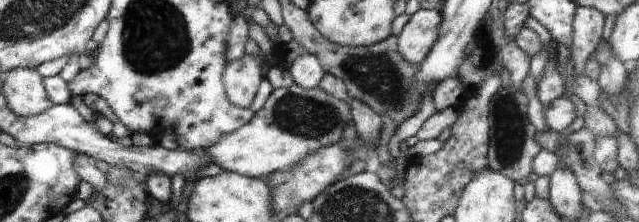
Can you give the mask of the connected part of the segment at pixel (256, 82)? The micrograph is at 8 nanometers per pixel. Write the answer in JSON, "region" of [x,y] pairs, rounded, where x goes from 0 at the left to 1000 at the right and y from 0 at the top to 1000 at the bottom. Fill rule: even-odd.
{"region":[[[387,243],[374,270],[358,279],[351,320],[349,374],[362,468],[390,491],[412,356],[407,288],[405,261]]]}

